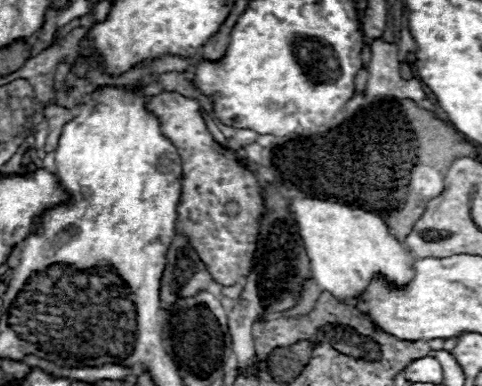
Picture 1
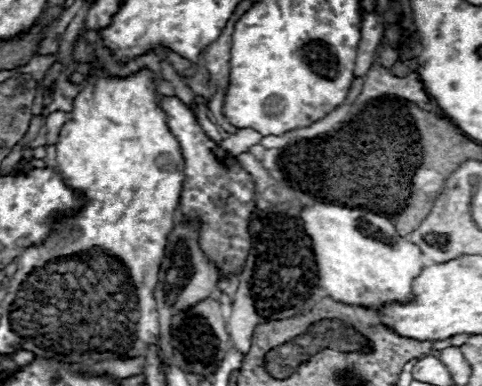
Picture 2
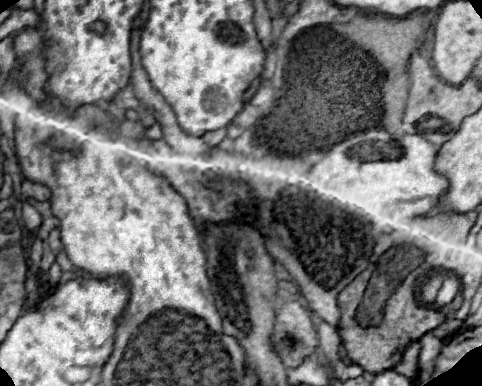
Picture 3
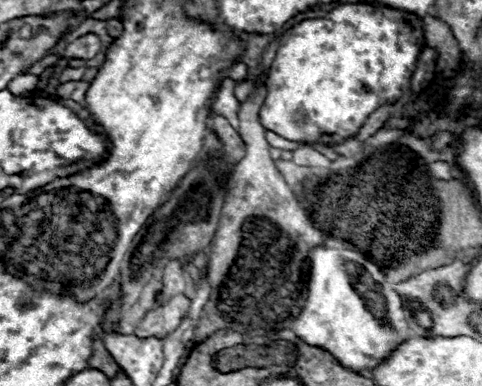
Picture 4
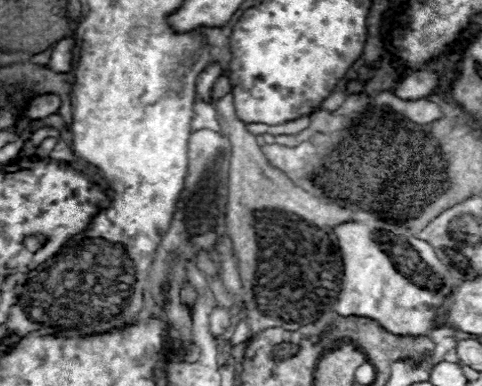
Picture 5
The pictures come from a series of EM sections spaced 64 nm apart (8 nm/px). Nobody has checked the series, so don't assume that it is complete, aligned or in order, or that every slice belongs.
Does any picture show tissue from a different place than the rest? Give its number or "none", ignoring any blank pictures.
none

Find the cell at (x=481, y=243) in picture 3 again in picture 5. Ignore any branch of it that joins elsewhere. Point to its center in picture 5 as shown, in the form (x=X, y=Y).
(x=448, y=377)

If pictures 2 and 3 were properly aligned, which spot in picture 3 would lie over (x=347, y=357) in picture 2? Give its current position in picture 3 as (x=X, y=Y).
(x=425, y=272)

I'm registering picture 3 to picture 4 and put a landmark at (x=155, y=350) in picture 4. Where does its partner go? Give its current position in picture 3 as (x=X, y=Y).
(x=316, y=360)

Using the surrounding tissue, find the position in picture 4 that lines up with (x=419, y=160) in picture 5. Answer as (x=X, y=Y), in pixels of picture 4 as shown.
(x=420, y=217)

